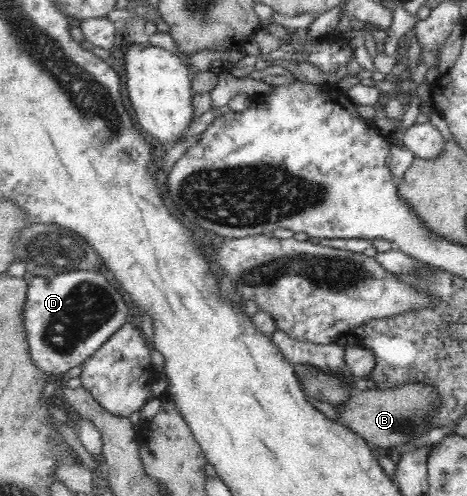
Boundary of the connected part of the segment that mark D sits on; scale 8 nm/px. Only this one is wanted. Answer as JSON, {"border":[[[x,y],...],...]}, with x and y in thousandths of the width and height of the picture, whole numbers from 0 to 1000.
{"border":[[[165,544],[113,558],[73,556],[60,573],[45,647],[62,700],[62,722],[71,724],[71,736],[79,738],[79,744],[101,752],[109,764],[126,764],[143,746],[178,734],[182,722],[191,722],[216,694],[229,690],[233,677],[274,647],[276,621],[263,607],[263,597],[233,567],[229,548]]]}

